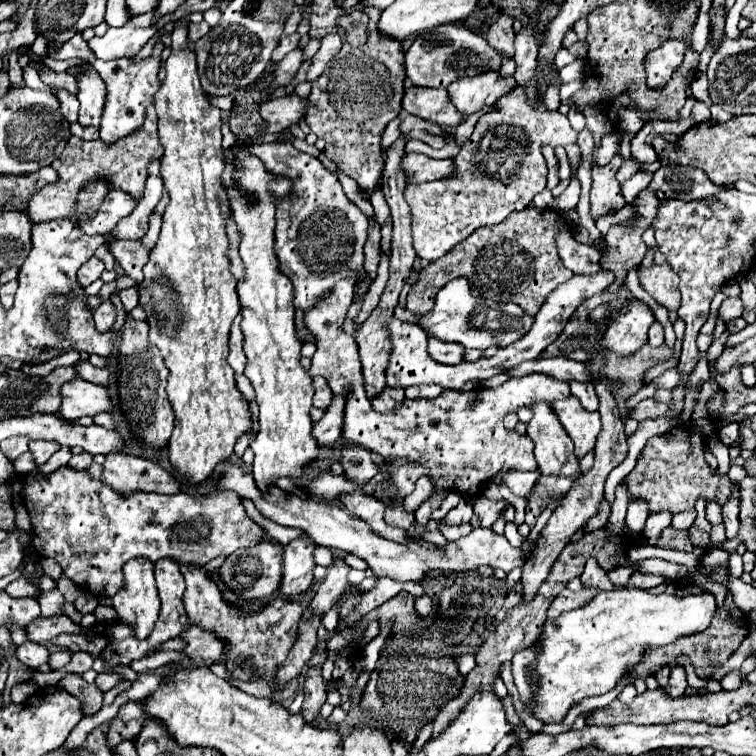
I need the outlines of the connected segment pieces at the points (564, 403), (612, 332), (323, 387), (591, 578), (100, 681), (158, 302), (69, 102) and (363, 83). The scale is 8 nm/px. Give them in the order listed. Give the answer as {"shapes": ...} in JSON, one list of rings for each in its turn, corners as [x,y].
{"shapes":[[[[574,396],[556,400],[552,408],[558,414],[568,436],[574,440],[574,454],[582,458],[586,452],[594,450],[594,442],[600,430],[600,414],[584,410],[578,398]]],[[[630,302],[608,326],[606,330],[606,352],[628,358],[636,354],[648,338],[648,328],[654,322],[652,310],[640,302]]],[[[314,376],[312,380],[314,380],[314,390],[316,390],[314,406],[320,408],[320,410],[326,410],[330,406],[330,402],[332,402],[332,390],[330,390],[328,382],[322,376]]],[[[594,556],[588,558],[586,568],[584,568],[580,580],[582,580],[584,588],[598,588],[598,590],[614,590],[614,588],[616,588],[616,586],[610,582],[610,578],[606,576],[606,572],[598,566],[598,562],[596,562]]],[[[102,672],[102,674],[96,676],[94,684],[96,684],[102,692],[108,692],[108,690],[112,690],[112,688],[118,684],[118,676],[116,676],[116,674],[110,674],[110,672]]],[[[178,22],[172,32],[172,54],[166,60],[166,78],[154,96],[154,106],[158,112],[158,136],[164,148],[160,176],[170,194],[170,204],[164,210],[160,238],[152,248],[148,264],[144,266],[144,282],[138,288],[140,304],[148,312],[146,322],[150,326],[150,342],[160,348],[164,364],[170,370],[166,392],[174,410],[174,432],[168,442],[168,460],[176,472],[184,474],[186,486],[198,486],[216,476],[214,470],[218,464],[230,460],[236,440],[250,432],[252,416],[248,412],[248,402],[236,390],[234,370],[226,360],[230,322],[240,312],[240,302],[236,294],[236,278],[230,272],[230,260],[226,256],[228,238],[224,224],[230,204],[220,182],[224,172],[220,132],[222,112],[206,100],[196,70],[196,54],[186,46],[188,24]]],[[[61,88],[51,89],[57,98],[62,100],[62,114],[66,116],[66,120],[76,122],[78,120],[78,98],[72,94],[66,94],[66,90]]],[[[368,6],[368,42],[360,48],[352,48],[342,38],[342,50],[330,60],[330,66],[312,82],[310,110],[306,110],[306,122],[314,134],[326,140],[324,154],[338,164],[338,168],[354,178],[360,188],[372,192],[382,178],[384,160],[380,156],[380,138],[390,120],[402,110],[404,96],[404,50],[394,38],[380,34],[378,18],[382,8]]]]}

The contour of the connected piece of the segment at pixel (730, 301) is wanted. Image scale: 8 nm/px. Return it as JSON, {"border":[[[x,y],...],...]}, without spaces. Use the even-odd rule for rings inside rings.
{"border":[[[724,298],[724,302],[720,304],[720,310],[718,310],[718,312],[720,312],[720,316],[722,316],[724,322],[736,320],[736,318],[742,316],[744,304],[742,304],[740,298]]]}

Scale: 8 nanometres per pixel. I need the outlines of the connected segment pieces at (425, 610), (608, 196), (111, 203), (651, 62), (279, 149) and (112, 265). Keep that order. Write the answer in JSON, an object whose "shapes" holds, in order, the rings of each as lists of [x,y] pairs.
{"shapes":[[[[428,595],[415,598],[415,609],[422,616],[428,616],[428,613],[433,611],[433,600]]],[[[616,156],[608,166],[592,170],[590,212],[592,212],[594,220],[626,206],[626,200],[620,192],[620,184],[616,182],[616,172],[618,172],[620,164],[622,164],[622,156]]],[[[110,188],[100,210],[94,216],[82,216],[80,226],[86,234],[110,234],[116,222],[126,218],[136,208],[136,204],[138,202],[134,202],[130,194]]],[[[666,40],[662,42],[662,46],[646,54],[644,66],[646,66],[646,84],[650,86],[650,90],[666,86],[674,70],[678,70],[678,66],[682,64],[686,48],[688,44],[682,40]]],[[[272,142],[248,146],[246,150],[260,158],[270,174],[292,178],[290,194],[276,202],[274,254],[278,254],[278,268],[282,268],[282,274],[286,274],[294,286],[294,306],[308,312],[314,300],[332,290],[350,270],[358,270],[358,280],[364,278],[362,248],[368,236],[368,218],[346,198],[338,178],[328,172],[318,158],[296,150],[292,144]]],[[[102,244],[96,252],[94,252],[96,258],[100,258],[104,264],[106,264],[106,270],[116,270],[116,262],[114,262],[114,256],[110,254],[110,246],[108,244]]]]}

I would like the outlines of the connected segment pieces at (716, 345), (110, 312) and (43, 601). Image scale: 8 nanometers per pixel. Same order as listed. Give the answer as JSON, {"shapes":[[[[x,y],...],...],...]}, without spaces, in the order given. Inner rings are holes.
{"shapes":[[[[726,330],[718,339],[713,341],[712,345],[710,346],[710,348],[707,351],[707,360],[708,361],[714,360],[720,356],[720,354],[722,353],[722,351],[725,348],[725,344],[729,336],[729,333],[730,332]]],[[[106,300],[104,304],[100,304],[94,312],[94,324],[98,328],[98,332],[106,332],[114,326],[114,320],[116,320],[116,308],[110,300]]],[[[58,588],[54,590],[48,590],[48,592],[42,592],[40,598],[40,608],[42,608],[42,616],[58,616],[60,610],[62,610],[62,604],[64,604],[64,596],[60,594]]]]}

